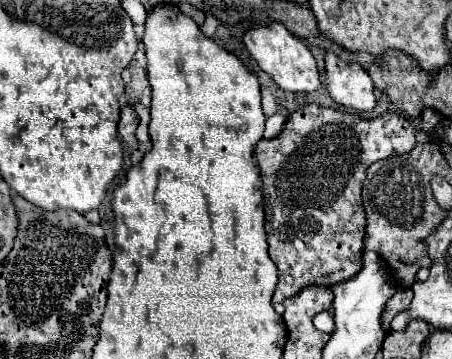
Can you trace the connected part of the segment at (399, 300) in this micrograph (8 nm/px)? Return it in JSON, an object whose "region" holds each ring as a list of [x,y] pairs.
{"region":[[[409,287],[397,289],[397,293],[395,293],[395,295],[391,297],[391,301],[387,303],[385,315],[383,315],[383,321],[381,321],[381,327],[383,327],[385,333],[391,331],[391,325],[389,325],[391,319],[393,319],[397,313],[401,313],[409,303],[411,303],[411,289],[409,289]]]}

